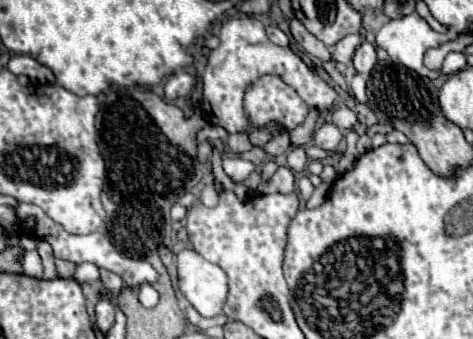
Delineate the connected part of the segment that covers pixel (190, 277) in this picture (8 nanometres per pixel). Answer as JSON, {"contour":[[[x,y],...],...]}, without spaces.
{"contour":[[[183,249],[177,259],[179,289],[183,291],[187,301],[203,317],[219,315],[229,291],[225,271],[219,265],[203,259],[193,249]]]}

